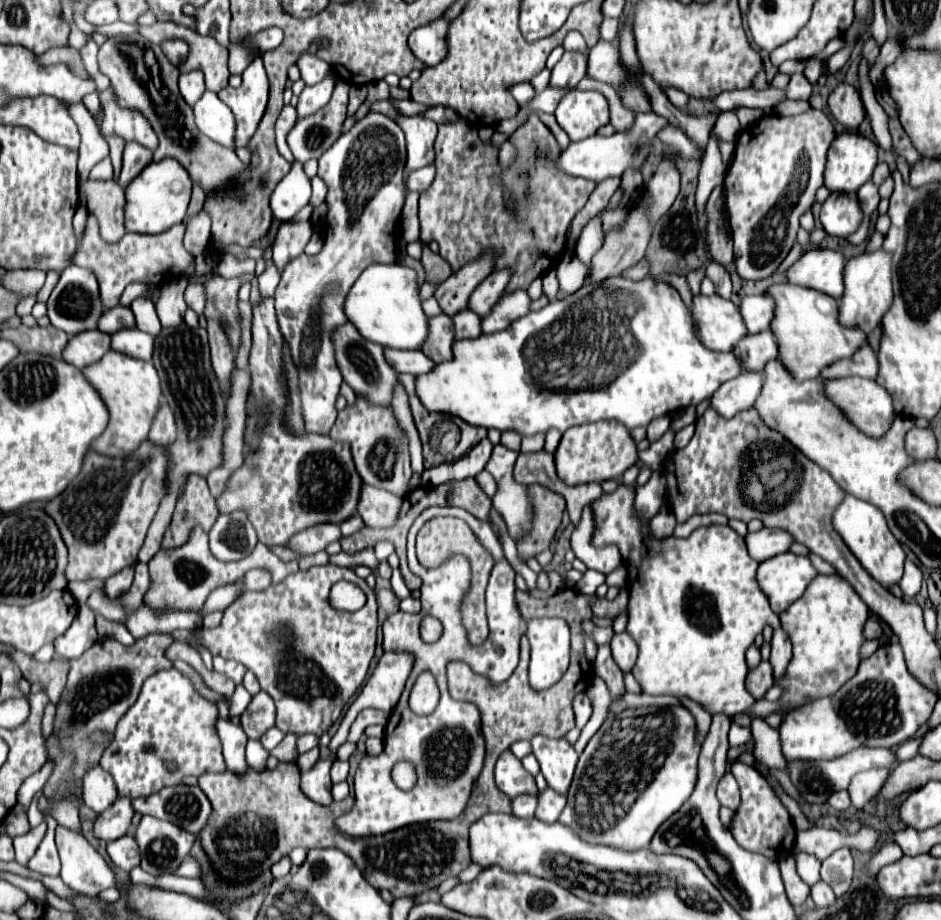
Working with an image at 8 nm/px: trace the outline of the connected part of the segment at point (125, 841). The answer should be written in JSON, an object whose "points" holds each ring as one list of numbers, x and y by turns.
{"points":[[126,834,114,842,108,842,108,856,110,856,114,868,118,868,124,874,130,874,130,870,140,864,138,846,130,834]]}

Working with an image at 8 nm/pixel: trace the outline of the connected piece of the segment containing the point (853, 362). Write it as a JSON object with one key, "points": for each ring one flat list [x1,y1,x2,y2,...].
{"points":[[862,346,854,358,846,358,822,370,824,380,838,380,846,376,862,376,862,378,876,378,878,376,878,356,870,346]]}

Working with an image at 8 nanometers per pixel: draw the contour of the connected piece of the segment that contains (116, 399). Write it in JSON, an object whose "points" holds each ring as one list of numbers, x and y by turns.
{"points":[[110,350,110,354,102,358,102,362,96,362,94,366,88,366,82,372,86,374,88,382,92,382,94,388,102,394,102,400,106,402,110,410,110,422,102,438,94,442,92,450,110,458,126,458,134,454,138,446,148,438,148,432,154,424,154,418,160,408,160,400,162,400,160,378,154,364]]}

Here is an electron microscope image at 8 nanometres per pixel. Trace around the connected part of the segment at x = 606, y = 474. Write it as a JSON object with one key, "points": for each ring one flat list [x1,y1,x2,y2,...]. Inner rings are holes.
{"points":[[602,420,566,430,554,458,558,466,558,476,566,484,586,484,586,482,620,480,622,474,636,464,638,450,630,430,622,422]]}

